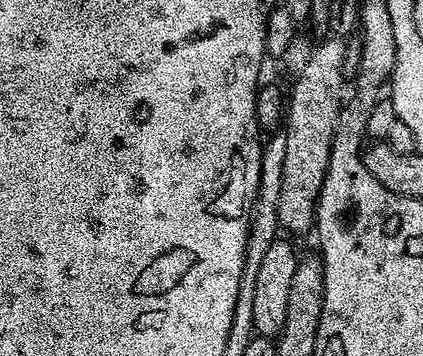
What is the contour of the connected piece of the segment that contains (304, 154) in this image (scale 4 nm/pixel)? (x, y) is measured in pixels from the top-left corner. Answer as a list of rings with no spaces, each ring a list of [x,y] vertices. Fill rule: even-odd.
[[[338,36],[320,41],[315,54],[308,56],[291,86],[291,98],[289,94],[285,106],[285,162],[281,164],[281,200],[277,204],[280,227],[288,235],[303,234],[315,224],[315,206],[329,168],[333,132],[337,132],[339,89],[343,86],[343,57],[347,54],[347,45]]]

